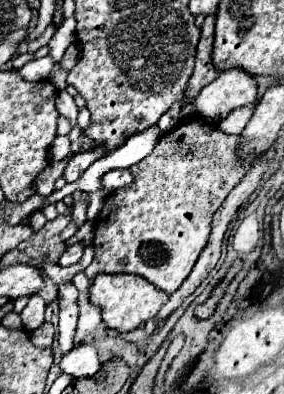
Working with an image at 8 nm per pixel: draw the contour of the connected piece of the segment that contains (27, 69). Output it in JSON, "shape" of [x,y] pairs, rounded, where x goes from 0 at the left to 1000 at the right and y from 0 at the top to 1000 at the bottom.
{"shape":[[[155,142],[155,147],[99,157],[85,173],[70,173],[70,193],[85,203],[169,203],[183,168],[190,168],[183,147]]]}

